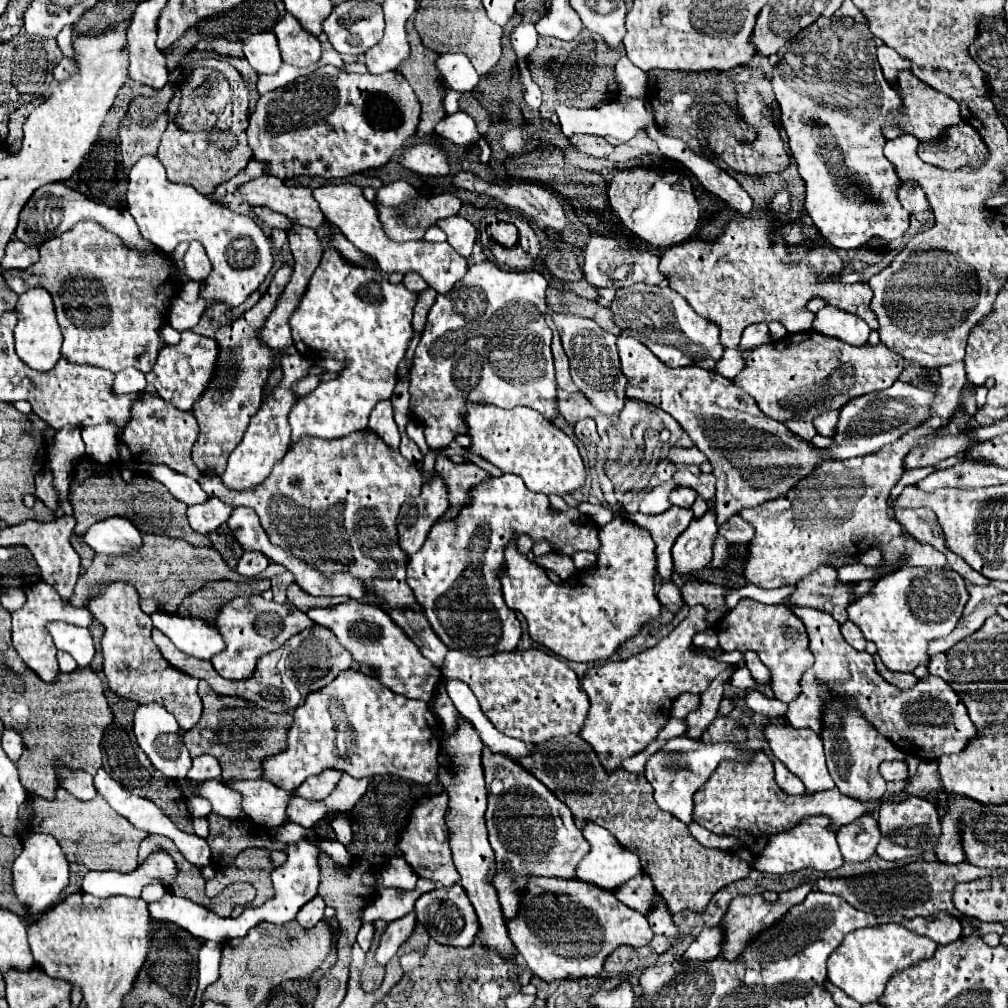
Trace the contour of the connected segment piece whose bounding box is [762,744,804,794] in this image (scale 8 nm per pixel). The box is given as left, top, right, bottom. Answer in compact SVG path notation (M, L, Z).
M762 744L764 754L770 758L770 762L774 764L774 780L776 784L786 792L786 794L802 794L804 786L800 784L800 780L796 780L796 776L792 776L792 772L788 772L788 768L784 768L784 764L772 754L768 744Z

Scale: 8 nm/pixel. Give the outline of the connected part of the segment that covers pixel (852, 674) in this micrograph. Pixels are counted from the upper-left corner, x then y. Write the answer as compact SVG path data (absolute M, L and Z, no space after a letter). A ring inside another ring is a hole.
M790 608L806 626L806 632L808 632L808 648L810 652L814 654L814 666L810 670L804 672L802 680L800 680L800 694L796 700L792 700L788 704L788 722L794 726L794 728L810 728L814 730L816 734L820 734L820 716L822 716L822 708L824 704L834 698L836 694L832 692L844 692L844 696L848 700L854 700L854 704L862 710L864 718L882 734L882 736L892 736L892 742L902 748L904 752L920 758L920 760L938 760L942 754L956 754L960 752L960 748L964 748L964 744L968 744L968 740L972 736L976 736L976 726L972 724L972 720L968 718L968 712L966 712L966 706L962 704L960 696L944 682L940 680L938 676L926 676L926 678L920 678L918 684L914 688L908 688L908 690L898 690L896 686L890 686L888 682L884 682L884 678L876 672L874 668L874 660L868 652L858 652L854 650L852 646L846 644L846 640L842 638L840 634L840 624L826 612L820 612L820 610L814 610L814 608Z

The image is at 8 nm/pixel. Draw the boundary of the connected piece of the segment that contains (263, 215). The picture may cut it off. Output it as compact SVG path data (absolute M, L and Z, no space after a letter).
M256 206L254 208L254 214L268 226L268 228L282 228L282 230L288 230L292 226L292 222L284 216L284 214L278 214L266 206Z

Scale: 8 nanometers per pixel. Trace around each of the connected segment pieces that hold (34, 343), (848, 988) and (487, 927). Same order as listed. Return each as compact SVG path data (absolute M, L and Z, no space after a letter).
M40 288L28 290L20 294L16 304L16 314L18 314L18 326L14 330L16 354L30 368L38 372L50 372L60 360L60 346L62 346L62 332L58 328L56 314L52 312L52 296L48 296L48 292Z
M878 924L864 930L850 932L840 948L828 960L828 980L844 990L856 1002L876 1002L884 994L884 984L892 978L892 972L916 964L916 960L932 956L936 944L928 936L920 936L904 928L902 924Z
M458 718L458 732L444 740L444 748L452 756L454 774L450 774L446 768L440 768L438 780L444 784L450 796L450 808L448 808L448 828L450 828L450 848L454 852L454 864L460 874L460 886L466 890L480 922L480 942L482 946L492 948L498 952L504 960L516 958L516 948L506 932L506 922L500 910L498 892L492 888L492 878L496 876L496 862L492 856L492 848L488 844L488 832L484 828L484 812L486 812L486 784L484 784L484 772L480 764L480 752L484 748L478 732L468 724L468 720Z

